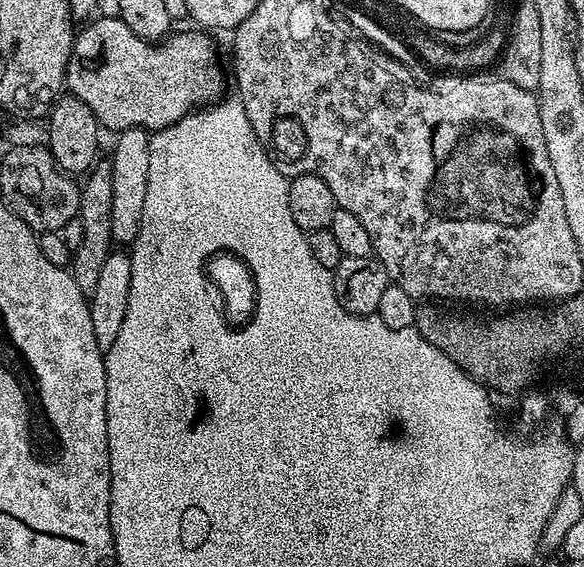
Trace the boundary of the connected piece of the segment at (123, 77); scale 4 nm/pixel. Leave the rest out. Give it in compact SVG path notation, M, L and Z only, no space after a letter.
M98 17L83 27L74 36L64 87L92 109L105 130L107 127L119 133L141 127L149 133L163 131L190 112L223 98L222 67L209 34L193 29L180 32L178 39L171 33L159 42L149 43L136 37L117 17Z

